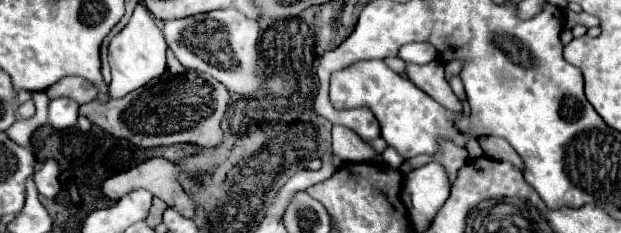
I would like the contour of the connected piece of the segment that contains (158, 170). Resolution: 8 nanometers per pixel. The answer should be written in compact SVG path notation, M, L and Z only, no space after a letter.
M163 157L147 159L147 161L143 161L141 165L129 169L129 171L123 171L123 173L117 173L117 175L109 177L109 179L103 183L103 193L105 193L105 197L117 201L117 199L121 199L123 195L127 195L127 193L131 193L131 191L135 191L135 189L147 189L147 191L151 191L155 197L163 199L169 207L179 209L179 213L183 213L185 217L193 217L193 215L195 215L195 203L193 203L193 201L189 199L189 195L183 191L181 183L179 183L179 173L181 173L181 169L179 169L175 163L171 163L171 161L163 159Z

